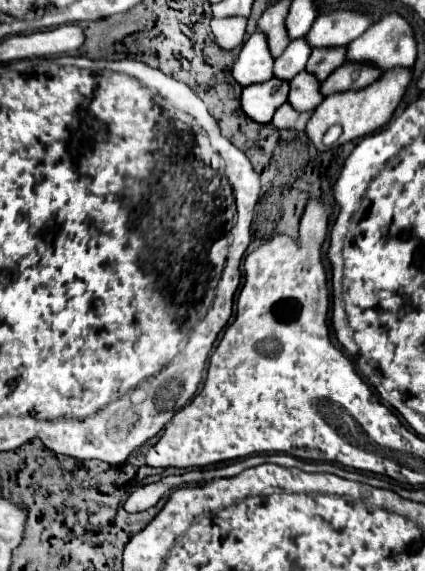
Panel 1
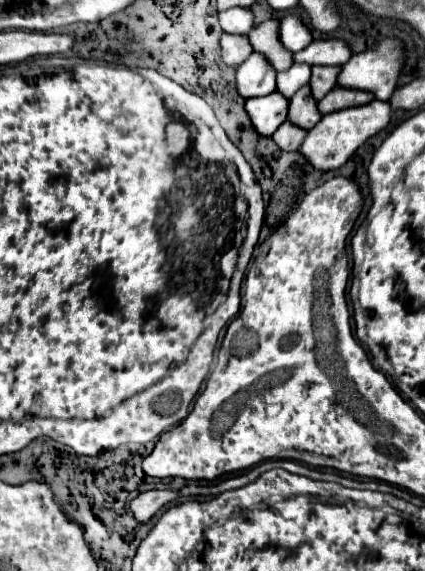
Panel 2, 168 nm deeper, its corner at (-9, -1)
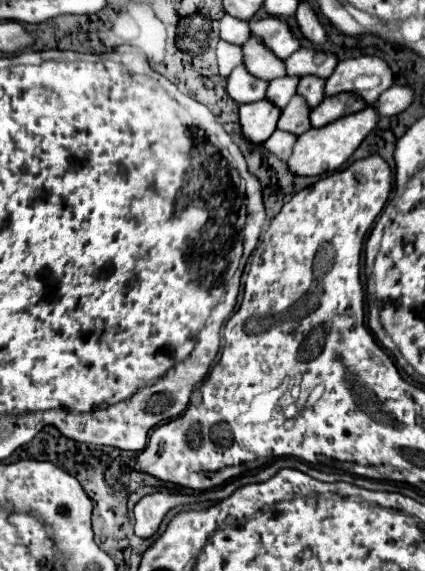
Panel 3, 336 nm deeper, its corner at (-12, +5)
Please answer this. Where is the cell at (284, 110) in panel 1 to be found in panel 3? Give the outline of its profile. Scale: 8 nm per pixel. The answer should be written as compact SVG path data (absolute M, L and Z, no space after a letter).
M274 131L270 135L268 141L264 141L264 149L270 151L272 155L276 155L278 159L282 161L288 161L288 157L292 155L292 147L294 147L294 141L296 137L292 137L290 133L284 133L284 131Z

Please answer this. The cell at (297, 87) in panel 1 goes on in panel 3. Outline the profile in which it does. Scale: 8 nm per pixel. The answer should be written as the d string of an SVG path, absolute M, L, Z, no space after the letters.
M294 95L292 101L282 109L276 127L280 131L288 131L288 133L298 137L310 129L308 115L310 115L310 109L304 105L304 101L300 101L300 97Z

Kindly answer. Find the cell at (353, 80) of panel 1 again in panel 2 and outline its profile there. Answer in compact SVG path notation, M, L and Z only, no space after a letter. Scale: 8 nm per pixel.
M335 87L333 91L329 91L321 101L319 101L319 111L331 113L337 109L345 109L345 107L357 107L357 105L365 105L369 101L373 101L375 95L369 91L359 91L359 89L345 89L345 87Z

